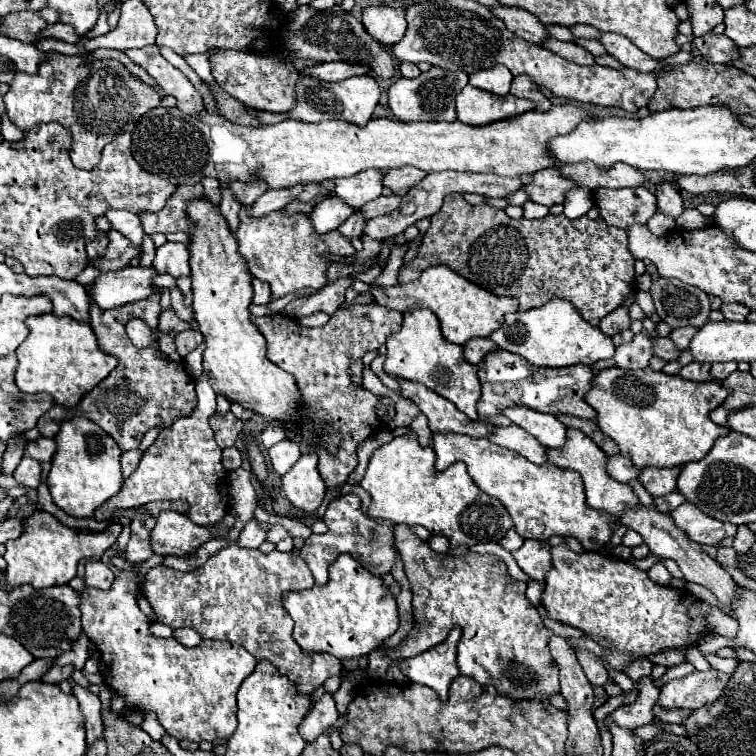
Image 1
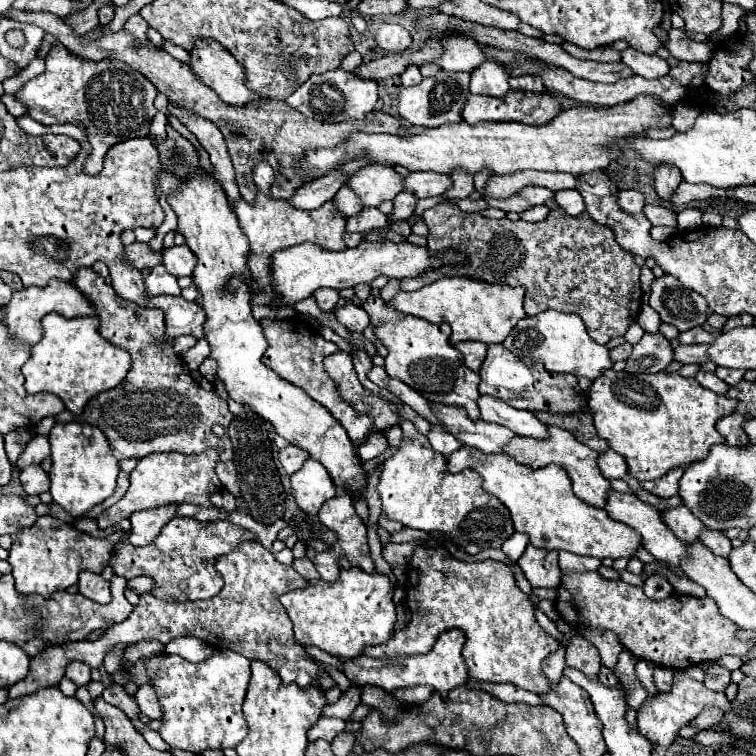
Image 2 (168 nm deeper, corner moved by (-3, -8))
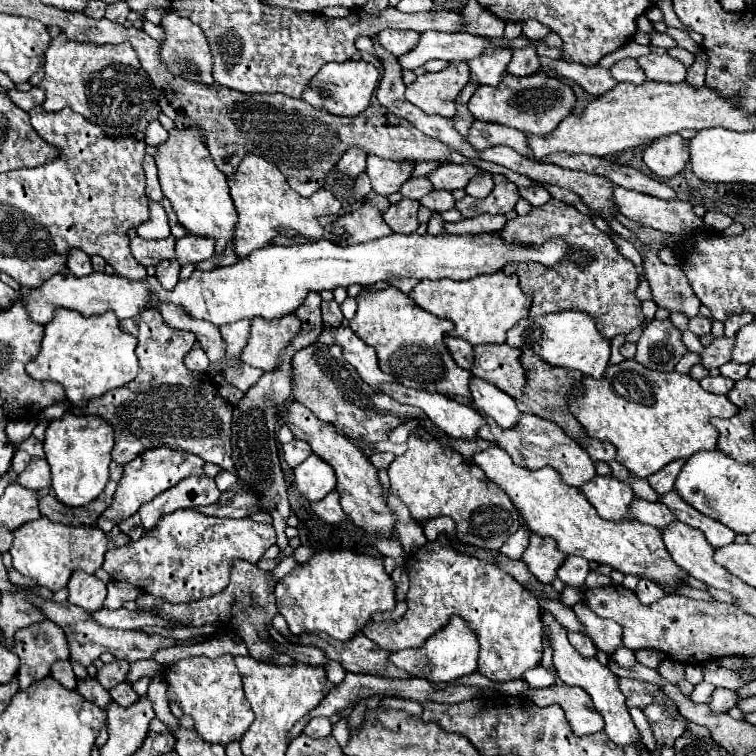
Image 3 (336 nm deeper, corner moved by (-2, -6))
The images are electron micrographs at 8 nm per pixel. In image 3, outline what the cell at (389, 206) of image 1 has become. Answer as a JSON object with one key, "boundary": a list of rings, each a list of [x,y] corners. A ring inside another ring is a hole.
{"boundary":[[[418,176],[418,178],[410,178],[404,182],[404,186],[400,188],[400,194],[404,198],[412,198],[412,200],[420,200],[422,196],[426,196],[428,192],[432,192],[434,186],[430,186],[428,176]]]}

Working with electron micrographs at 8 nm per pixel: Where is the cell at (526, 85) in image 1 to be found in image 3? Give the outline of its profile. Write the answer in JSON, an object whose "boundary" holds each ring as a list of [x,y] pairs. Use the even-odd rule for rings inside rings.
{"boundary":[[[524,46],[524,48],[514,48],[508,72],[514,76],[530,76],[540,70],[538,54],[534,46]]]}

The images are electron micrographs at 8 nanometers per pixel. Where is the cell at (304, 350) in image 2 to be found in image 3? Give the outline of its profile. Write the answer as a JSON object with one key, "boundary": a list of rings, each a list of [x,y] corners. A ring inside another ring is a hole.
{"boundary":[[[294,314],[272,322],[254,318],[250,322],[250,336],[246,340],[246,346],[240,352],[240,360],[248,366],[272,372],[274,368],[278,368],[280,350],[284,350],[298,332],[300,322]]]}

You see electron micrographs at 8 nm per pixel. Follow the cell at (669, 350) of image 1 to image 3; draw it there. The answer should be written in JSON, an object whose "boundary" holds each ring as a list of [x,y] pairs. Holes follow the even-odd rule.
{"boundary":[[[716,338],[710,346],[704,348],[702,354],[702,364],[704,368],[718,368],[726,362],[732,360],[732,348],[734,348],[734,338]]]}

